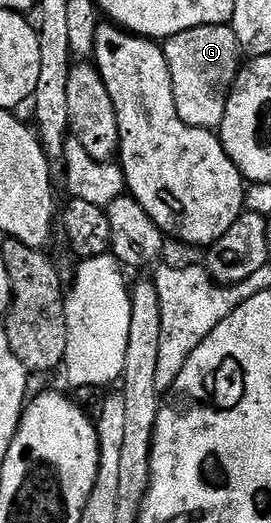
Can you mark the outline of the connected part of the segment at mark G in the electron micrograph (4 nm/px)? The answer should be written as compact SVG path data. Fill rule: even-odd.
M231 25L194 26L179 30L163 43L166 64L170 68L172 95L176 111L188 126L215 131L224 118L227 97L241 69L242 47Z

